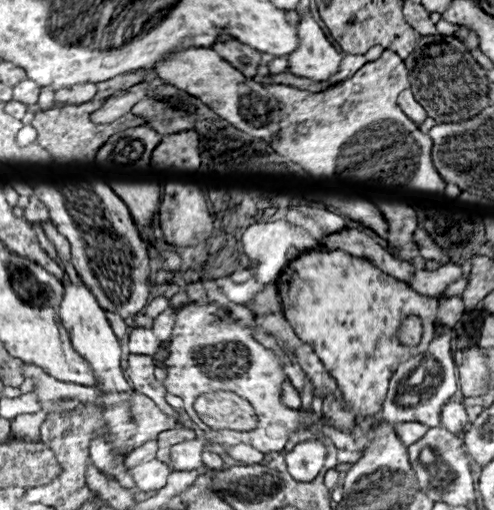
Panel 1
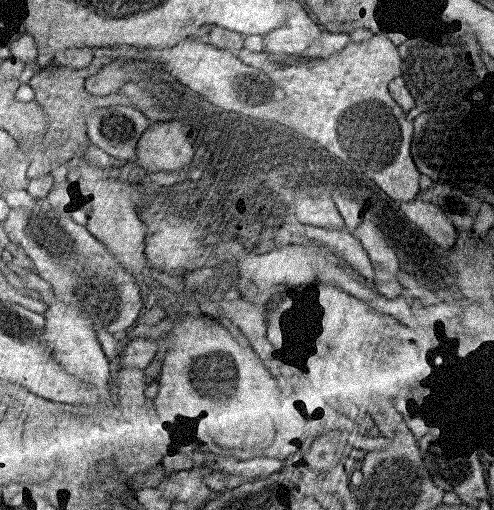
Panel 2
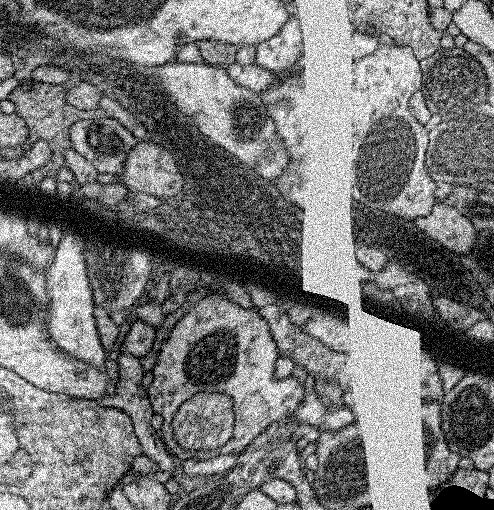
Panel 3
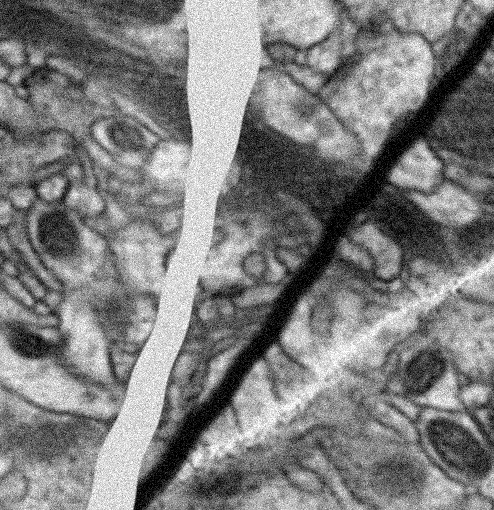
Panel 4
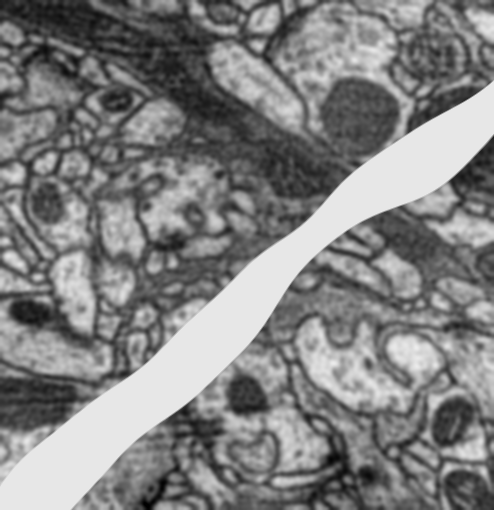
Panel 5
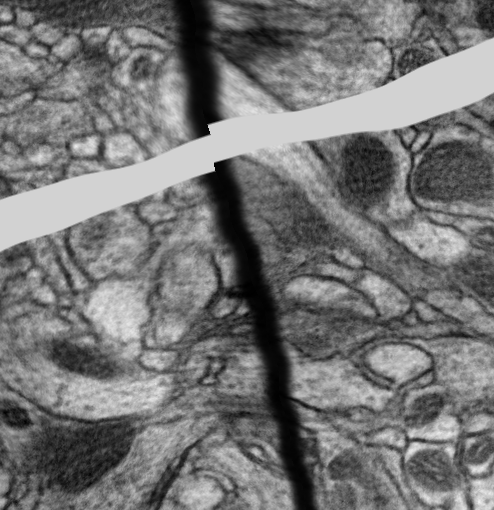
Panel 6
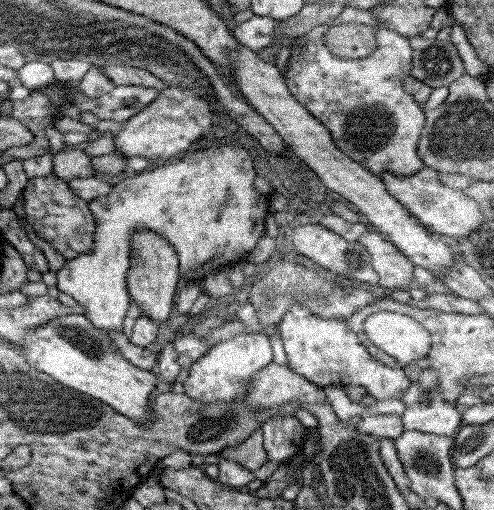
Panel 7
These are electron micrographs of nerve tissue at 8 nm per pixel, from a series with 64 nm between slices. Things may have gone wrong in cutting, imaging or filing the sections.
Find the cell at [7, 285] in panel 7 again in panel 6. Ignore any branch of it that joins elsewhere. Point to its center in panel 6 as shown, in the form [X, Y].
[33, 279]

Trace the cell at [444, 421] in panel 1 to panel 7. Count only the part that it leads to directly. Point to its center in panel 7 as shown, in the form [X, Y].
[476, 415]

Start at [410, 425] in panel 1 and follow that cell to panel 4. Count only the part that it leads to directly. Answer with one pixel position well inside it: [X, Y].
[409, 409]

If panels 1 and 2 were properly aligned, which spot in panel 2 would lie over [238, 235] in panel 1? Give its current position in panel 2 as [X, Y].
[232, 261]

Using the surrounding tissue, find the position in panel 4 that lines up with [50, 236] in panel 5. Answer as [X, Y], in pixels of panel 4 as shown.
[57, 266]

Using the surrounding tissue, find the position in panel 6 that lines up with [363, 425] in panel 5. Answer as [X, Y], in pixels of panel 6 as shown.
[336, 423]

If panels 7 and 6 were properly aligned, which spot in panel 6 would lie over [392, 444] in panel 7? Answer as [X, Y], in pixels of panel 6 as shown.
[396, 453]

